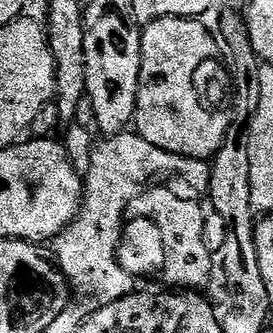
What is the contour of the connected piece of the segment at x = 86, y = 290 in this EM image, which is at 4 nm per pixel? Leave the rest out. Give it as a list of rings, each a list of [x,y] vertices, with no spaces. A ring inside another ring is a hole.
[[[133,130],[120,132],[115,136],[104,137],[96,141],[90,157],[90,166],[83,176],[82,206],[73,222],[61,234],[55,236],[51,244],[51,247],[55,250],[53,256],[56,265],[74,295],[76,293],[79,297],[87,300],[95,300],[99,296],[103,297],[101,298],[103,300],[111,300],[125,296],[133,290],[133,283],[135,283],[133,276],[119,265],[117,258],[117,249],[121,243],[125,227],[123,212],[125,216],[132,198],[137,196],[140,190],[150,181],[148,178],[159,178],[173,172],[183,176],[195,191],[201,192],[201,194],[208,193],[211,174],[208,161],[191,160],[185,156],[177,156],[169,151],[161,150],[160,147],[153,146],[151,142],[146,142]]]

